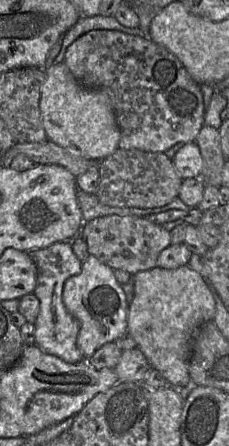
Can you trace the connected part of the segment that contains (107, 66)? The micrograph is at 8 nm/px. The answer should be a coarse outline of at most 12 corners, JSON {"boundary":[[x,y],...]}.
{"boundary":[[92,30],[63,62],[109,95],[119,149],[195,142],[201,85],[151,39]]}

